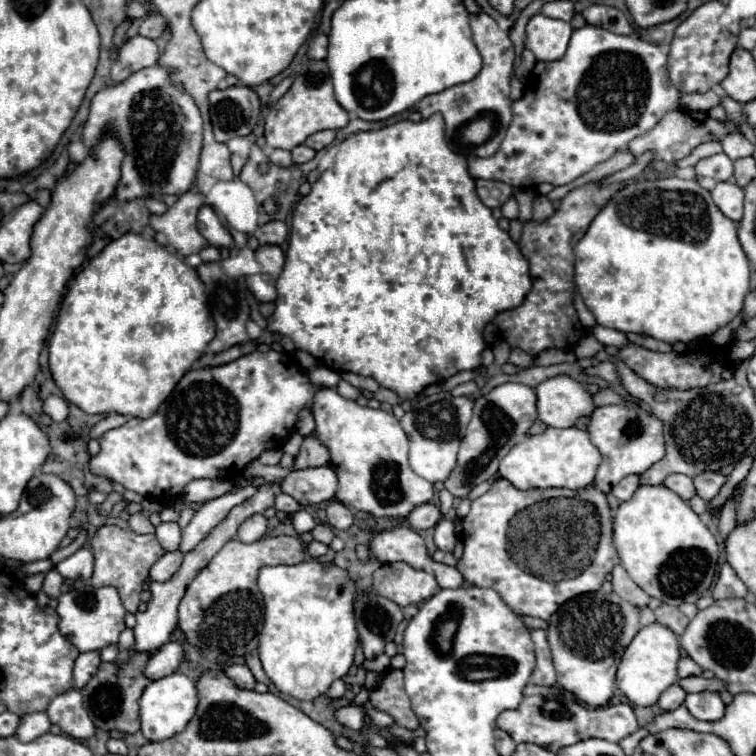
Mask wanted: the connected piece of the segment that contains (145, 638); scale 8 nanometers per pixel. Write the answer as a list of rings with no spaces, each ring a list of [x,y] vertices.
[[[269,483],[259,485],[259,491],[257,491],[251,499],[247,499],[245,503],[233,507],[233,509],[229,511],[229,515],[225,517],[225,521],[219,523],[193,551],[189,551],[189,553],[183,557],[183,563],[181,563],[179,571],[177,571],[169,581],[165,581],[165,583],[155,583],[155,581],[151,581],[151,583],[149,583],[149,591],[151,591],[151,599],[149,599],[149,603],[147,603],[149,607],[147,607],[145,613],[137,613],[137,615],[135,615],[135,617],[137,617],[137,625],[135,625],[135,629],[133,629],[133,633],[135,633],[135,645],[131,647],[131,651],[135,651],[135,653],[151,653],[151,651],[159,649],[161,645],[165,645],[165,643],[171,639],[171,633],[173,633],[173,629],[177,627],[177,607],[179,607],[179,601],[181,601],[183,595],[185,595],[187,585],[195,579],[195,575],[215,557],[215,553],[217,553],[229,539],[235,539],[237,527],[239,527],[247,517],[251,517],[251,515],[255,515],[255,513],[263,513],[267,507],[273,505],[273,499],[275,499],[277,493],[279,493],[279,487],[275,487],[275,485],[269,485]]]

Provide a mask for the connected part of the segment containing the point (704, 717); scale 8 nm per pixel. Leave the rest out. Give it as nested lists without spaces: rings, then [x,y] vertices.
[[[715,691],[689,693],[685,699],[685,707],[695,719],[701,721],[719,721],[725,715],[725,703]]]

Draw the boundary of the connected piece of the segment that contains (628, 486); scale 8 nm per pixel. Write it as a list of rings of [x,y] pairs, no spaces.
[[[629,475],[629,477],[621,479],[621,481],[611,489],[611,493],[613,493],[619,501],[627,501],[627,499],[631,499],[631,495],[637,491],[639,485],[641,485],[641,483],[639,483],[639,475]]]

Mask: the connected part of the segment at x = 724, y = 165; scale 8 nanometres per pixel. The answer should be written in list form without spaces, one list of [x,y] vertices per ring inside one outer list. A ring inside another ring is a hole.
[[[725,153],[701,159],[695,165],[697,177],[711,177],[715,181],[729,181],[733,177],[733,161]]]

